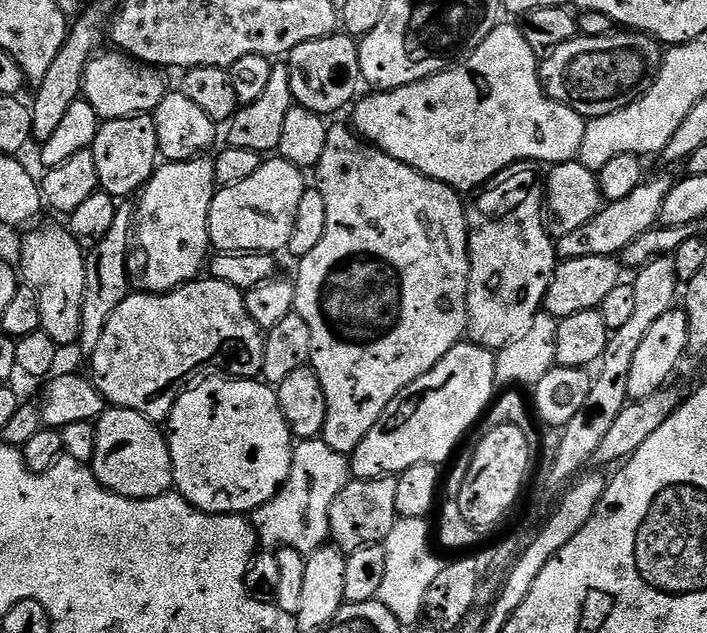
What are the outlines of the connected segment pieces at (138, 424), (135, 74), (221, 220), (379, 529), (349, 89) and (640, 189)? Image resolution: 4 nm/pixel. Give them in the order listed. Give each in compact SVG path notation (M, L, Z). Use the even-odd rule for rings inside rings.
M112 406L95 421L95 426L98 446L94 446L90 467L103 488L131 500L145 500L162 496L173 487L168 442L153 421L129 408Z
M111 51L94 56L88 64L87 70L84 71L84 98L104 120L153 113L170 90L167 71L136 60L128 53Z
M268 158L260 169L238 186L220 188L212 199L208 215L208 238L213 249L221 252L267 252L287 249L294 222L298 218L298 202L306 187L305 173L288 160Z
M384 476L381 480L353 479L349 482L330 506L329 530L335 547L350 553L367 544L383 545L398 519L394 506L396 495L398 486L394 476Z
M333 34L302 42L302 46L291 52L286 67L290 74L293 101L299 107L325 118L331 117L331 112L340 112L344 107L347 109L362 88L360 45L347 34Z
M656 176L645 179L634 191L626 194L626 198L605 203L600 212L586 222L586 226L578 226L578 230L570 230L570 234L560 236L556 240L556 254L561 261L574 258L594 258L595 256L619 257L621 252L638 238L638 234L646 234L646 230L657 227L662 210L662 202L666 202L666 194L670 194L673 177Z

